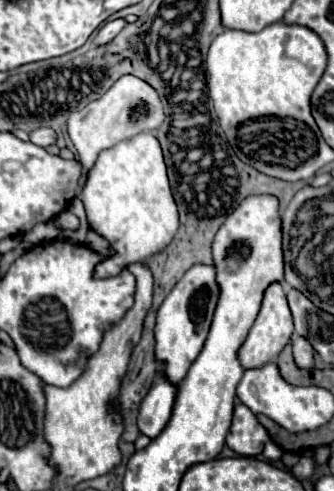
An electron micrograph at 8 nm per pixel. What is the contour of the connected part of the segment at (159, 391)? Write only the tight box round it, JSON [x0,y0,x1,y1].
[138,369,178,439]

